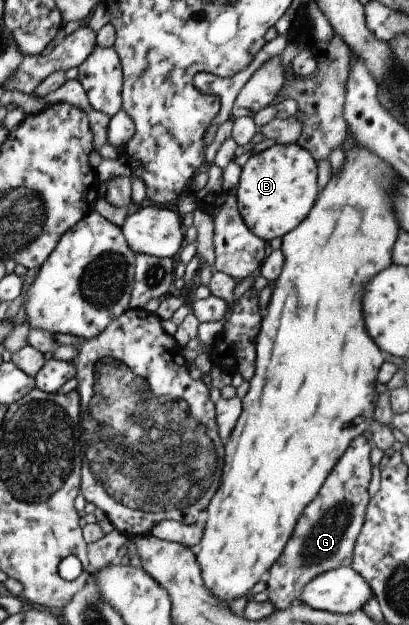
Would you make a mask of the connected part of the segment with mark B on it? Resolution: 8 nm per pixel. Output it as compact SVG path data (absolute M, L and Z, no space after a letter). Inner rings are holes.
M297 143L286 145L275 144L255 153L240 167L239 180L235 192L236 207L243 219L244 225L251 234L265 242L277 236L282 237L286 232L293 230L307 216L320 191L316 179L316 160Z

